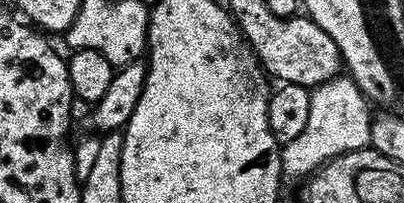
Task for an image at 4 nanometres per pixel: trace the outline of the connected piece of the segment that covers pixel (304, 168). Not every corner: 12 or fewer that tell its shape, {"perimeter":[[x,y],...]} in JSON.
{"perimeter":[[347,75],[311,90],[280,164],[307,178],[370,145],[370,102]]}

